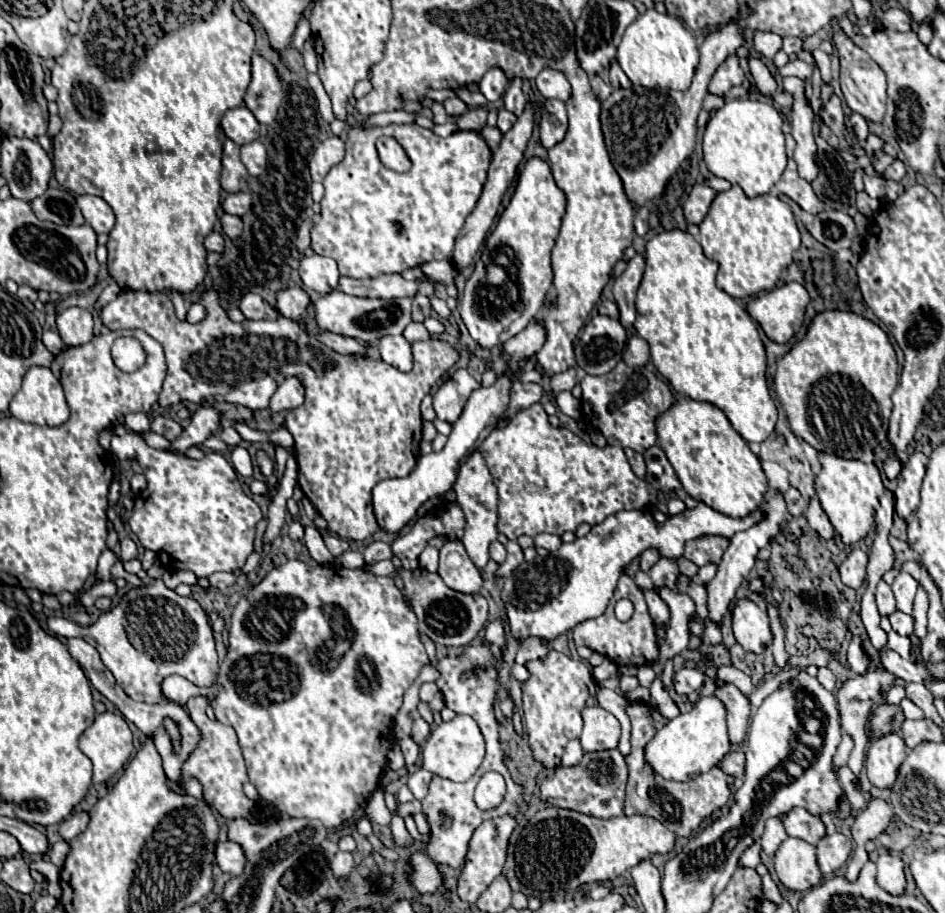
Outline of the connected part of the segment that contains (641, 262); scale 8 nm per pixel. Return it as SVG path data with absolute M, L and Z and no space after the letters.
M637 253L633 259L629 259L623 275L619 275L613 283L613 295L619 307L619 321L623 327L633 325L635 321L635 295L643 277L643 269L645 269L645 259L643 255Z

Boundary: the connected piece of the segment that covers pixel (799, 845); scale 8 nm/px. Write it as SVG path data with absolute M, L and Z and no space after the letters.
M787 837L773 857L779 881L791 891L807 891L821 881L815 861L815 847L803 839Z

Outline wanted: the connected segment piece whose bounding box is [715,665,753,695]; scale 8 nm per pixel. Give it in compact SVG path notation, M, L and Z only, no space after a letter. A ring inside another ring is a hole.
M723 665L723 667L717 667L715 671L717 671L719 679L737 685L737 687L741 689L741 693L745 693L745 695L751 695L751 693L753 693L751 679L749 679L745 673L741 673L739 669L735 669L735 667L725 667L725 665Z

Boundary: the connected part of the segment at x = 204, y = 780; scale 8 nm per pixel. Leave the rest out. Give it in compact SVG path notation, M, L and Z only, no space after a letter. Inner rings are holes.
M193 697L187 703L191 721L201 729L203 739L201 739L199 747L191 753L191 757L185 761L183 775L185 777L197 777L201 781L203 797L223 817L227 817L227 819L249 817L255 811L255 801L251 801L243 793L243 783L247 781L247 771L245 771L245 759L243 759L243 751L241 751L237 733L229 725L223 725L219 721L211 721L205 715L205 707L207 707L207 699L205 697Z

